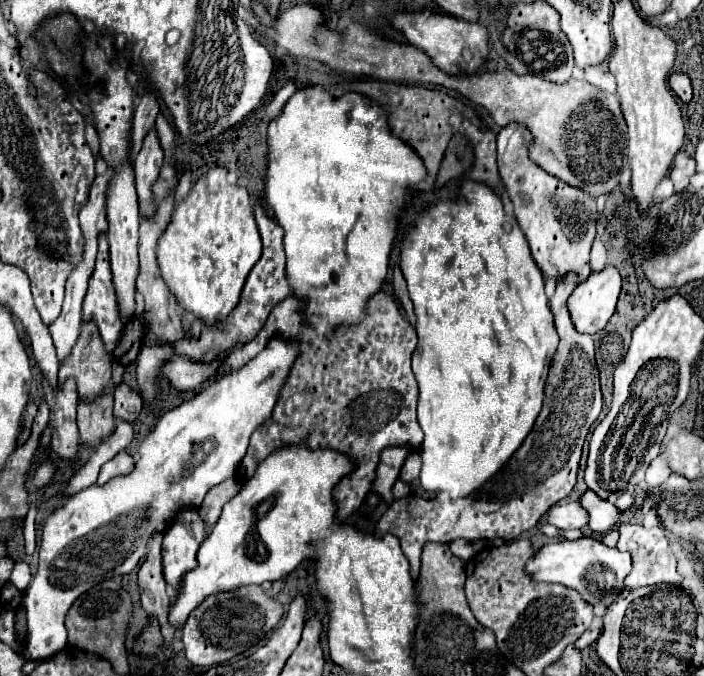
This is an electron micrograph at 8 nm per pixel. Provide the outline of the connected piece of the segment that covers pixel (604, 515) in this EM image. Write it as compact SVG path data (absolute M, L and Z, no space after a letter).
M587 491L581 499L581 505L589 511L589 527L597 533L607 533L609 529L621 523L623 511L609 499L601 499L593 491Z

